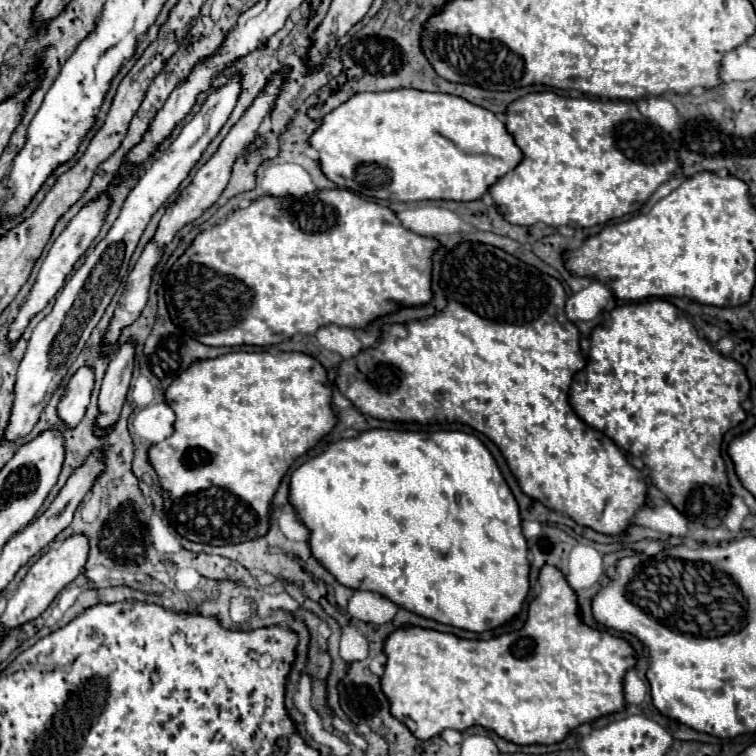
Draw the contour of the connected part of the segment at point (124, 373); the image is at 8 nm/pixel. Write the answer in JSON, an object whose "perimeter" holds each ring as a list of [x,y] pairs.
{"perimeter":[[[126,340],[114,354],[114,358],[108,364],[102,390],[98,396],[98,408],[100,408],[100,420],[96,424],[96,432],[102,434],[106,428],[110,428],[122,410],[122,404],[126,402],[126,394],[130,388],[130,378],[134,370],[134,354],[136,344],[132,340]]]}

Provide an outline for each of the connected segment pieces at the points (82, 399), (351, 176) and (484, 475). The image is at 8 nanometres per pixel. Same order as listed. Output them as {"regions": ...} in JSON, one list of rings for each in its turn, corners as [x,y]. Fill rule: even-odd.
{"regions":[[[[80,366],[76,374],[70,378],[66,392],[58,404],[58,414],[68,426],[76,426],[82,420],[86,406],[90,404],[92,388],[94,388],[94,370],[90,366]]],[[[412,88],[352,96],[322,120],[310,144],[320,152],[322,172],[338,188],[398,202],[480,200],[524,158],[490,110],[458,96]]],[[[368,430],[362,432],[358,438],[338,440],[326,452],[308,460],[292,474],[290,502],[296,506],[298,516],[302,518],[304,526],[308,526],[310,530],[308,544],[312,548],[312,554],[320,560],[320,564],[324,564],[324,568],[328,568],[328,572],[332,572],[332,576],[342,586],[348,586],[352,590],[378,592],[414,614],[470,632],[486,632],[500,626],[508,626],[522,612],[522,604],[530,590],[530,560],[528,560],[528,544],[522,534],[520,508],[496,460],[474,434],[452,432],[452,430],[440,430],[440,432]]]]}

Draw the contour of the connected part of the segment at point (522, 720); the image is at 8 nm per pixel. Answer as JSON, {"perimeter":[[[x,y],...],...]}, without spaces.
{"perimeter":[[[544,566],[538,580],[540,580],[542,592],[532,600],[530,610],[528,610],[528,622],[518,632],[502,634],[502,636],[492,638],[492,640],[464,640],[464,638],[456,638],[454,634],[444,634],[444,632],[436,632],[436,630],[406,626],[406,628],[398,628],[392,636],[388,636],[388,640],[384,644],[388,664],[386,664],[386,672],[382,676],[382,688],[384,688],[384,694],[388,696],[388,700],[392,704],[392,714],[400,722],[404,722],[418,740],[430,740],[434,736],[440,736],[446,728],[464,732],[470,726],[482,726],[482,728],[498,734],[500,738],[508,740],[508,742],[514,742],[514,744],[558,744],[558,742],[566,740],[566,736],[570,732],[574,732],[578,726],[590,724],[596,718],[602,718],[602,716],[608,716],[608,714],[614,714],[614,712],[620,712],[620,710],[626,708],[624,676],[626,676],[628,670],[632,670],[636,666],[636,652],[630,646],[630,642],[626,638],[612,636],[610,632],[590,628],[588,624],[582,622],[580,608],[578,608],[578,602],[576,602],[576,592],[570,588],[570,584],[566,582],[564,574],[558,568]]]}

